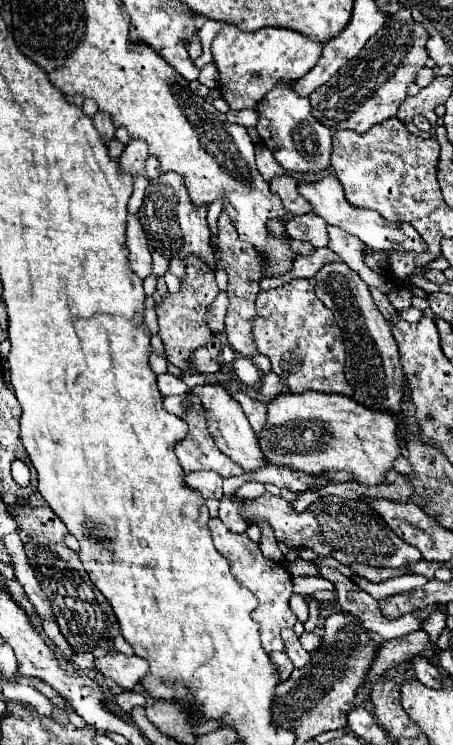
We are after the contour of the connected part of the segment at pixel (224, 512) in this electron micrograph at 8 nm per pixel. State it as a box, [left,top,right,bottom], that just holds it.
[219,495,249,533]

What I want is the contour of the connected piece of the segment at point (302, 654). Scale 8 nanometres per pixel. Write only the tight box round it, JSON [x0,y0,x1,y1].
[281,629,309,667]

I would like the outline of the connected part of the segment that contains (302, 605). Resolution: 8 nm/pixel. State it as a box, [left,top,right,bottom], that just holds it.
[291,593,309,623]

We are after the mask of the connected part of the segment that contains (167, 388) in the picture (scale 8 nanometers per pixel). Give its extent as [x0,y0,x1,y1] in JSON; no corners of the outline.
[157,373,189,397]

